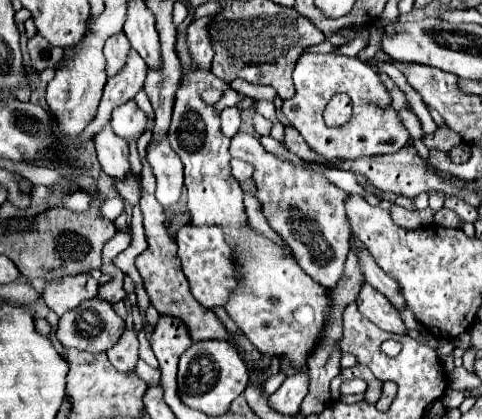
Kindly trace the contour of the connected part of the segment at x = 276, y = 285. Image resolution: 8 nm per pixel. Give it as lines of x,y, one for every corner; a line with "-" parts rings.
199,67
183,71
169,127
169,143
185,167
185,187
189,193
187,207
191,221
195,225
221,225
227,233
227,241
235,247
235,261
241,277
245,279
245,287
239,287
225,305
229,317
261,353
287,357
291,367
301,367
307,353
317,343
323,315
329,305
325,297
327,289
315,283
293,257
285,257
281,247
247,227
243,191
231,175
229,137
221,133
221,121
215,107
201,99
201,93
207,89
227,91
229,83
217,79
209,71
201,71

